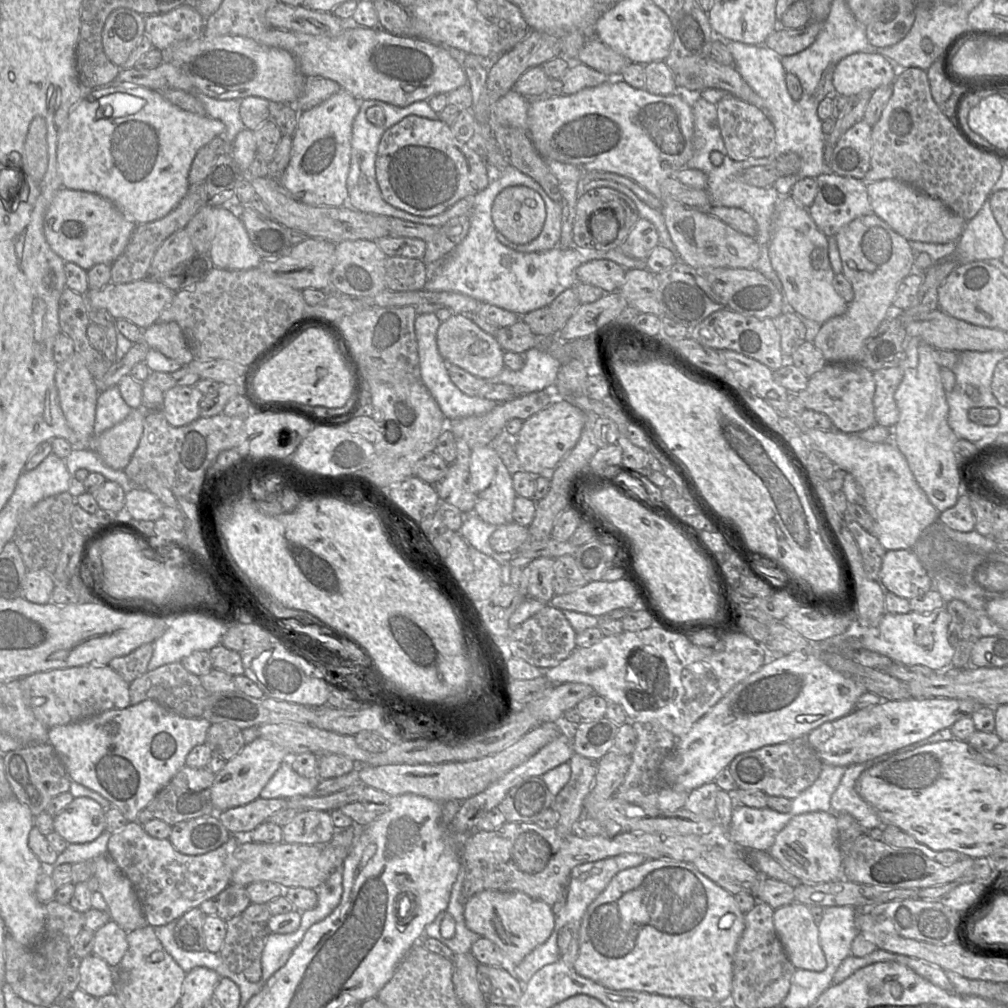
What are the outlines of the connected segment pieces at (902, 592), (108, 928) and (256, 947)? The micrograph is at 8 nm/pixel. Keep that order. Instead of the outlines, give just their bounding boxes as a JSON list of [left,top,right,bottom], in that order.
[[879,549,933,600],[92,920,128,969],[220,914,270,982]]

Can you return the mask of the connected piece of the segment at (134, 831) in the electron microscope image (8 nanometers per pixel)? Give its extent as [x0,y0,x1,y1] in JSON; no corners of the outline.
[107,822,243,927]

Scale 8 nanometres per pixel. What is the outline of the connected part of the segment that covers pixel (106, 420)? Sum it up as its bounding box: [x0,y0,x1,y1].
[93,386,133,436]

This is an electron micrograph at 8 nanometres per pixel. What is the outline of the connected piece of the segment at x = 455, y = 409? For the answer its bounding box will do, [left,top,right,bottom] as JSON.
[415,304,498,421]

